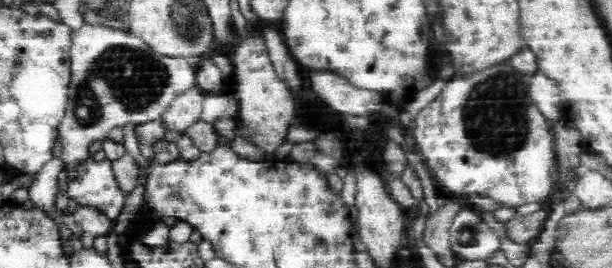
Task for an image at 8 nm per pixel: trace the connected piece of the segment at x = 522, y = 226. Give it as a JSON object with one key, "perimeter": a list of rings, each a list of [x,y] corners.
{"perimeter":[[[545,204],[540,210],[526,216],[515,215],[504,224],[506,227],[506,239],[518,243],[518,245],[528,246],[538,237],[542,229],[542,222],[548,209]]]}

